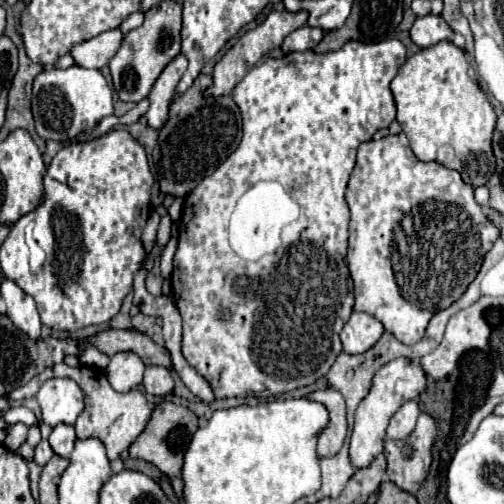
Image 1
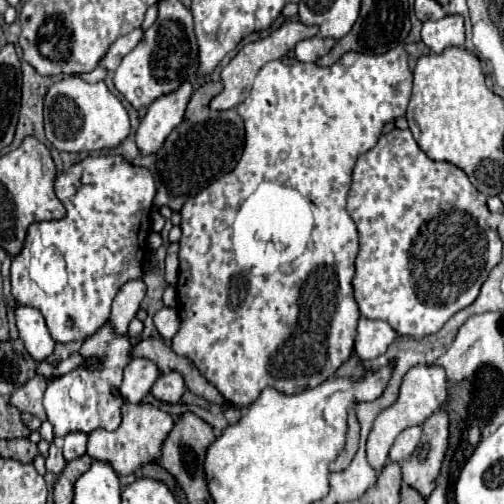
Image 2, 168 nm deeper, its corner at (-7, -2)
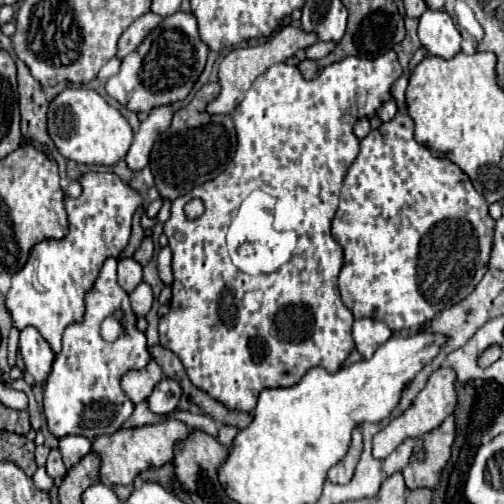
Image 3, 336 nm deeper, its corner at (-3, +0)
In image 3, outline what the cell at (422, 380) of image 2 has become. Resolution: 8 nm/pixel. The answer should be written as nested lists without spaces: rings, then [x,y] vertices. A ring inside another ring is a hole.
[[[447,366],[447,368],[439,368],[435,370],[425,388],[417,394],[417,398],[413,400],[413,404],[397,418],[393,418],[383,430],[379,430],[373,438],[373,458],[383,460],[387,458],[405,438],[421,438],[425,432],[437,428],[449,414],[453,414],[453,408],[457,404],[457,394],[455,394],[455,372]]]

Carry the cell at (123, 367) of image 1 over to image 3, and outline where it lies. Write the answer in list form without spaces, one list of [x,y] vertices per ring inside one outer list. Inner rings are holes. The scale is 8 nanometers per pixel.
[[[151,360],[143,370],[129,370],[121,378],[121,386],[123,386],[125,394],[131,398],[131,402],[139,404],[149,398],[151,390],[161,380],[161,376],[163,376],[163,372],[161,372],[159,364],[155,360]]]

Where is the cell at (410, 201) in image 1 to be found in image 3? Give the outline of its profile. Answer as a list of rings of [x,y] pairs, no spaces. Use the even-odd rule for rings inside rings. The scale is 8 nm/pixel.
[[[397,112],[397,116],[393,120],[381,124],[381,128],[377,128],[377,130],[371,130],[361,140],[361,152],[355,158],[355,162],[351,164],[351,168],[347,170],[345,184],[341,188],[341,202],[339,202],[339,210],[333,218],[333,230],[331,232],[335,236],[335,240],[343,246],[343,252],[345,252],[345,264],[343,264],[341,274],[339,274],[339,290],[341,290],[343,304],[353,312],[355,318],[379,318],[391,330],[401,330],[401,328],[415,330],[415,328],[427,324],[429,320],[433,320],[437,312],[465,300],[475,290],[475,286],[481,282],[481,278],[485,276],[485,272],[489,268],[489,252],[491,252],[495,220],[489,216],[487,206],[489,204],[483,198],[483,194],[479,194],[473,188],[471,180],[467,178],[467,174],[459,166],[455,166],[447,158],[435,158],[425,146],[415,142],[413,120],[407,116],[407,112]]]

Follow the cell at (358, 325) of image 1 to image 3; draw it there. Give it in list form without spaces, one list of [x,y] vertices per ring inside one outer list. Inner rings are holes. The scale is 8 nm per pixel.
[[[361,318],[353,324],[353,340],[363,358],[371,358],[371,354],[375,354],[375,350],[387,342],[387,338],[391,338],[391,330],[381,320]]]

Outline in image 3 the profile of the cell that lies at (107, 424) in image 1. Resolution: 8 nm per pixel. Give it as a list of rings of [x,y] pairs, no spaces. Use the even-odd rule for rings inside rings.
[[[165,418],[155,424],[137,428],[119,428],[115,434],[105,434],[93,440],[93,452],[101,458],[101,480],[107,484],[131,484],[133,478],[151,466],[163,466],[173,460],[173,444],[187,438],[189,430],[175,418]]]

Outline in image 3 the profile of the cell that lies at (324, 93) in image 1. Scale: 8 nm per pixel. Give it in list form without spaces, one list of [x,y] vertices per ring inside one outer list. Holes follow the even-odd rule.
[[[387,50],[383,56],[379,56],[379,58],[357,58],[357,56],[347,56],[347,58],[343,58],[341,62],[335,62],[335,64],[331,64],[331,66],[327,66],[317,78],[313,78],[313,80],[305,80],[303,78],[303,74],[299,72],[299,68],[297,66],[289,66],[289,64],[285,64],[285,62],[279,62],[279,64],[273,64],[271,68],[267,68],[259,78],[255,78],[255,82],[253,82],[253,86],[247,90],[247,94],[245,94],[245,98],[243,98],[243,102],[239,102],[237,104],[237,108],[231,112],[231,116],[233,116],[233,122],[235,122],[235,130],[237,130],[237,150],[235,150],[235,156],[233,156],[233,160],[227,164],[227,168],[225,168],[225,172],[221,172],[217,178],[213,178],[213,180],[209,180],[209,182],[205,182],[205,184],[201,184],[201,186],[197,186],[195,190],[191,190],[191,194],[185,194],[185,196],[181,196],[181,198],[177,198],[177,200],[173,200],[173,206],[171,206],[171,218],[165,222],[165,234],[167,234],[167,238],[169,238],[169,248],[171,248],[171,252],[175,252],[175,256],[173,256],[173,266],[175,266],[175,270],[173,270],[173,274],[175,274],[175,282],[173,282],[173,298],[171,298],[171,304],[169,304],[169,312],[159,320],[159,342],[161,342],[161,346],[165,346],[165,348],[169,348],[171,352],[175,352],[177,356],[179,356],[179,360],[183,362],[183,366],[185,366],[185,370],[187,370],[187,376],[189,376],[189,380],[197,386],[197,388],[201,388],[201,390],[205,390],[209,396],[213,396],[215,400],[219,400],[219,402],[223,402],[227,408],[231,408],[231,410],[243,410],[243,412],[251,412],[253,408],[255,408],[255,404],[257,404],[257,394],[263,390],[263,388],[283,388],[283,386],[293,386],[293,384],[297,384],[303,376],[305,376],[305,372],[307,370],[311,370],[311,368],[315,368],[315,366],[321,366],[321,368],[325,368],[327,372],[337,372],[339,368],[341,368],[341,364],[345,362],[345,358],[351,354],[351,350],[353,350],[353,338],[351,338],[351,326],[353,326],[353,314],[349,312],[349,308],[343,304],[343,300],[341,300],[341,294],[339,294],[339,290],[337,290],[337,280],[339,280],[339,272],[341,272],[341,268],[343,268],[343,248],[339,246],[339,242],[335,242],[335,238],[333,238],[333,234],[331,234],[331,222],[333,222],[333,218],[335,218],[335,212],[337,212],[337,204],[339,204],[339,186],[337,184],[343,184],[343,178],[345,178],[345,172],[349,170],[349,166],[353,164],[353,160],[355,160],[355,156],[359,154],[359,138],[353,134],[353,126],[355,126],[355,122],[357,120],[361,120],[361,118],[373,118],[373,116],[377,116],[377,110],[385,104],[385,102],[389,102],[393,96],[391,96],[391,86],[395,84],[395,80],[399,78],[403,74],[403,68],[401,68],[401,64],[399,64],[399,60],[397,60],[397,54],[395,54],[395,50]],[[193,198],[201,198],[203,200],[203,204],[205,204],[205,212],[203,212],[203,216],[199,216],[197,220],[189,220],[187,216],[185,216],[185,212],[183,212],[183,208],[185,208],[185,204],[189,202],[189,200],[193,200]],[[271,210],[273,210],[273,214],[275,214],[275,218],[283,218],[283,222],[287,222],[287,230],[275,230],[273,228],[273,214],[271,214]]]

